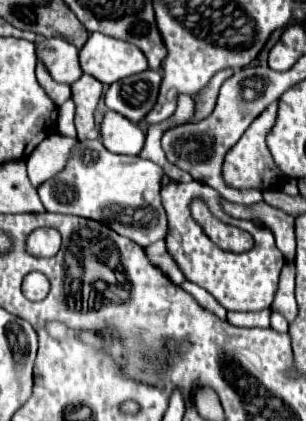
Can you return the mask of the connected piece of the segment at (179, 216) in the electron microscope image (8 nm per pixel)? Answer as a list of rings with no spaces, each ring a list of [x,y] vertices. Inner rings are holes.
[[[171,181],[169,185],[163,187],[161,199],[163,199],[163,207],[165,207],[167,217],[169,217],[167,249],[169,249],[173,259],[177,261],[183,275],[191,283],[197,283],[199,287],[209,291],[227,311],[261,311],[261,309],[269,309],[273,299],[275,299],[277,287],[279,287],[281,267],[285,263],[281,251],[275,247],[273,233],[267,227],[255,227],[247,219],[231,219],[229,215],[225,215],[221,211],[221,195],[213,187],[209,187],[201,181],[191,181],[191,183]],[[193,197],[203,197],[207,201],[209,209],[213,211],[213,215],[223,219],[223,223],[247,229],[251,233],[253,241],[255,241],[253,249],[245,251],[245,253],[231,253],[231,251],[219,249],[201,231],[201,227],[193,221],[193,217],[189,213],[189,203],[191,203]]]

